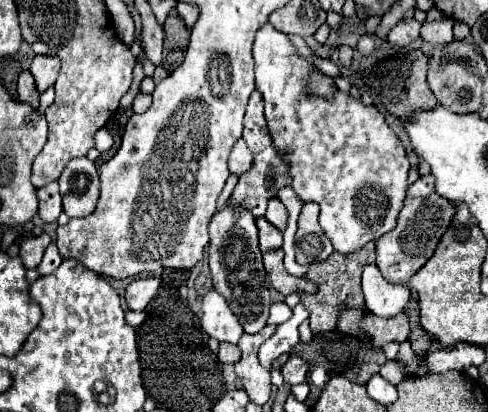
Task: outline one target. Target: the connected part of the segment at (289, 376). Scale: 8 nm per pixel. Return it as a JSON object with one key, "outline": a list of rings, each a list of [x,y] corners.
{"outline":[[[290,356],[290,360],[282,366],[282,376],[286,384],[294,386],[306,380],[306,372],[308,372],[308,364],[298,358],[298,356]]]}

